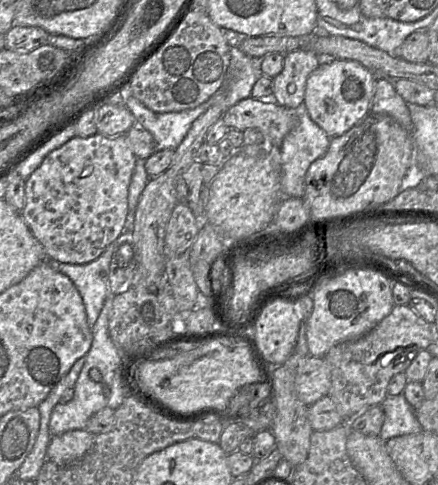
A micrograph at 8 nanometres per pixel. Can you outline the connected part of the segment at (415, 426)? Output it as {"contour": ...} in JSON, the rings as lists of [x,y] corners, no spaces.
{"contour":[[[403,393],[395,396],[387,395],[381,407],[384,412],[384,422],[379,437],[383,441],[422,431],[415,409],[409,404]]]}

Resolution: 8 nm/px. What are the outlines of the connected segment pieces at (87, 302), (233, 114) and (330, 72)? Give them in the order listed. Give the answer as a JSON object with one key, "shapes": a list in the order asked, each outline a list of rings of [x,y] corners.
{"shapes":[[[[114,242],[94,261],[86,264],[70,264],[51,261],[51,265],[68,276],[79,291],[92,327],[103,308],[106,297],[111,293],[108,281],[109,268],[114,251]]],[[[253,97],[243,99],[227,109],[222,120],[227,127],[242,132],[248,128],[260,130],[270,147],[279,147],[284,137],[297,125],[294,109]]],[[[336,59],[331,64],[320,65],[306,81],[304,104],[311,119],[331,138],[343,135],[362,121],[371,110],[376,79],[373,73],[359,62]]]]}

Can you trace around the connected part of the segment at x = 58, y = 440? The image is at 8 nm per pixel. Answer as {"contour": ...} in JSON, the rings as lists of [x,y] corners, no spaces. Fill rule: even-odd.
{"contour":[[[86,429],[67,431],[59,436],[51,435],[47,448],[47,460],[59,466],[71,465],[87,453],[95,436]]]}

